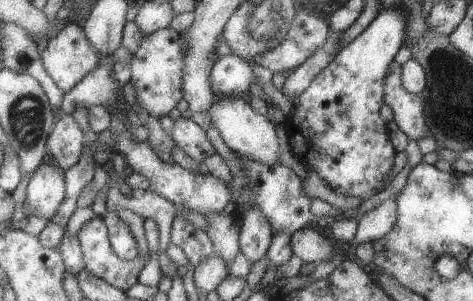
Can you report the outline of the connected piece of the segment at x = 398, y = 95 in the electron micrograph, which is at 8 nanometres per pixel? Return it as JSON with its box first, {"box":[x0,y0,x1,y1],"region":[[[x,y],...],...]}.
{"box":[383,60,431,141],"region":[[[393,60],[387,70],[383,88],[383,98],[393,112],[393,120],[410,139],[418,141],[430,138],[431,132],[425,122],[423,97],[407,92],[402,80],[402,65]]]}

